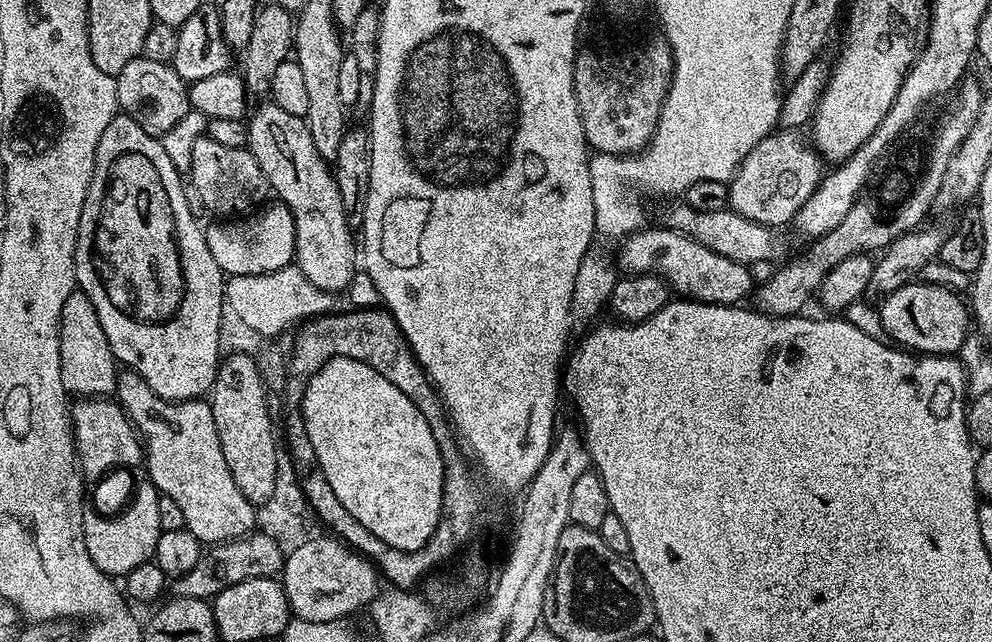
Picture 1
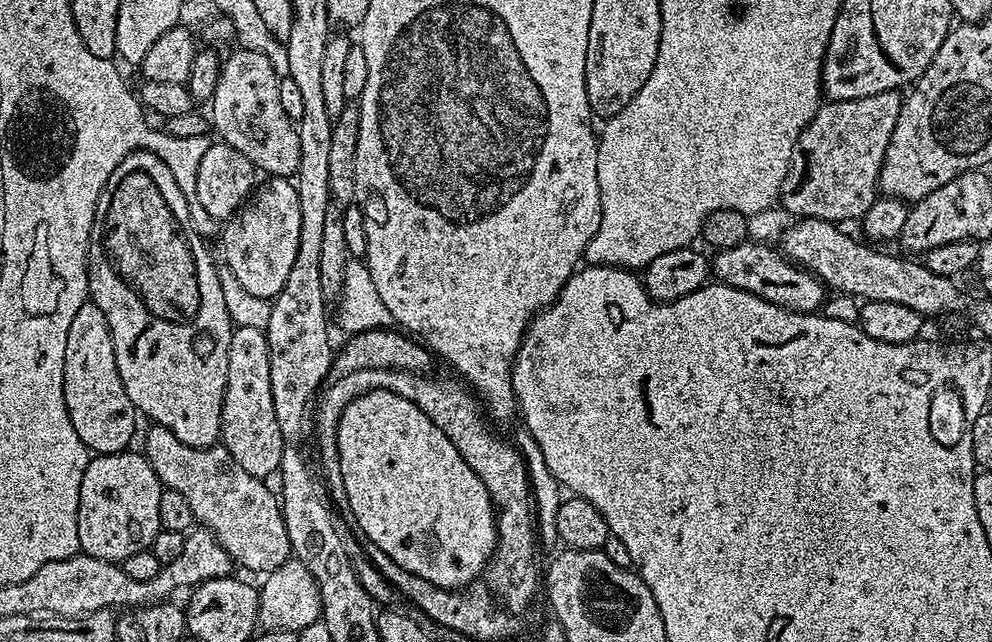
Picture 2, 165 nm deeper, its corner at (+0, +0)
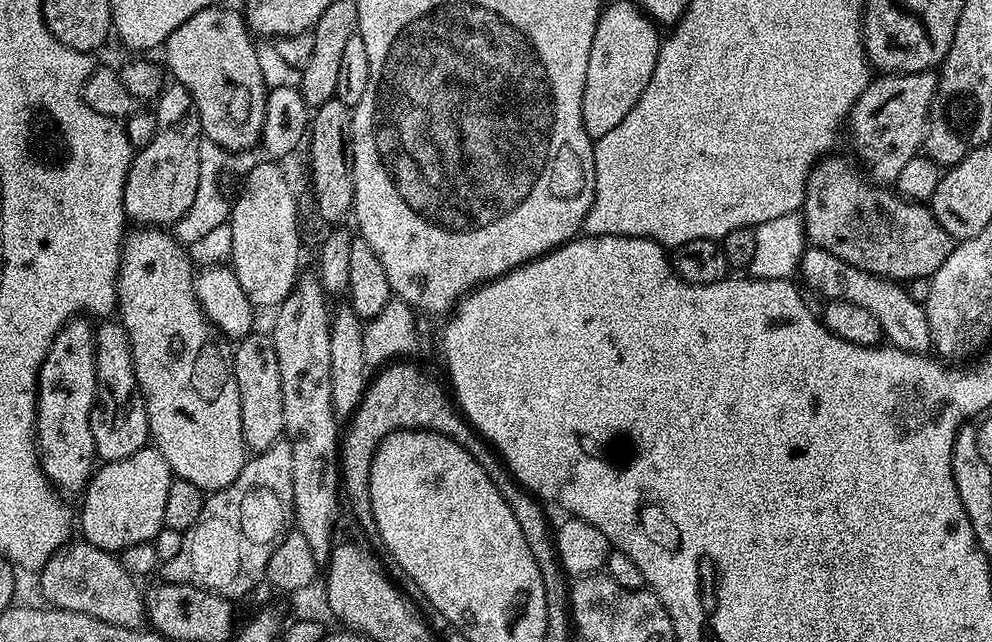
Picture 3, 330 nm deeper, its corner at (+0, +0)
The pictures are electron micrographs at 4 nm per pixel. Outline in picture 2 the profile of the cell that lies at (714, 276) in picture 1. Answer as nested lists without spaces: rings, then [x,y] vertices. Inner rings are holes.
[[[745,242],[733,248],[722,248],[715,253],[710,268],[715,279],[726,286],[746,290],[766,302],[791,312],[815,313],[826,299],[825,285],[799,264],[792,263],[783,251],[764,242]]]

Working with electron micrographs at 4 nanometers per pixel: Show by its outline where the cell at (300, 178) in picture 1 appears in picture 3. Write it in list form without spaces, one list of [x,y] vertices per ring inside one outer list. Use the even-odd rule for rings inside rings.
[[[217,6],[186,18],[162,46],[171,79],[186,86],[198,106],[201,133],[228,152],[255,149],[266,118],[268,88],[252,40],[253,33],[237,9]]]

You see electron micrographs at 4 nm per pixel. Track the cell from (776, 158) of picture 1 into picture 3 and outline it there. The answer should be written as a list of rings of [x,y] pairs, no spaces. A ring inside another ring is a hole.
[[[932,70],[880,74],[868,81],[866,90],[862,90],[858,102],[854,102],[846,121],[846,132],[852,135],[853,146],[864,159],[863,167],[877,185],[895,185],[906,162],[923,149],[937,79],[937,73]]]

